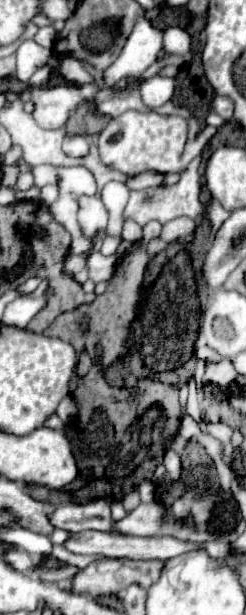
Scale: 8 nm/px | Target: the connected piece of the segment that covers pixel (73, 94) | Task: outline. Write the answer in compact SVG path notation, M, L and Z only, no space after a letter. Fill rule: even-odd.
M53 64L39 68L29 80L29 100L33 102L33 118L41 128L65 128L69 114L87 98L93 98L97 84L75 86L75 84L57 84L49 86L49 80L55 72Z

